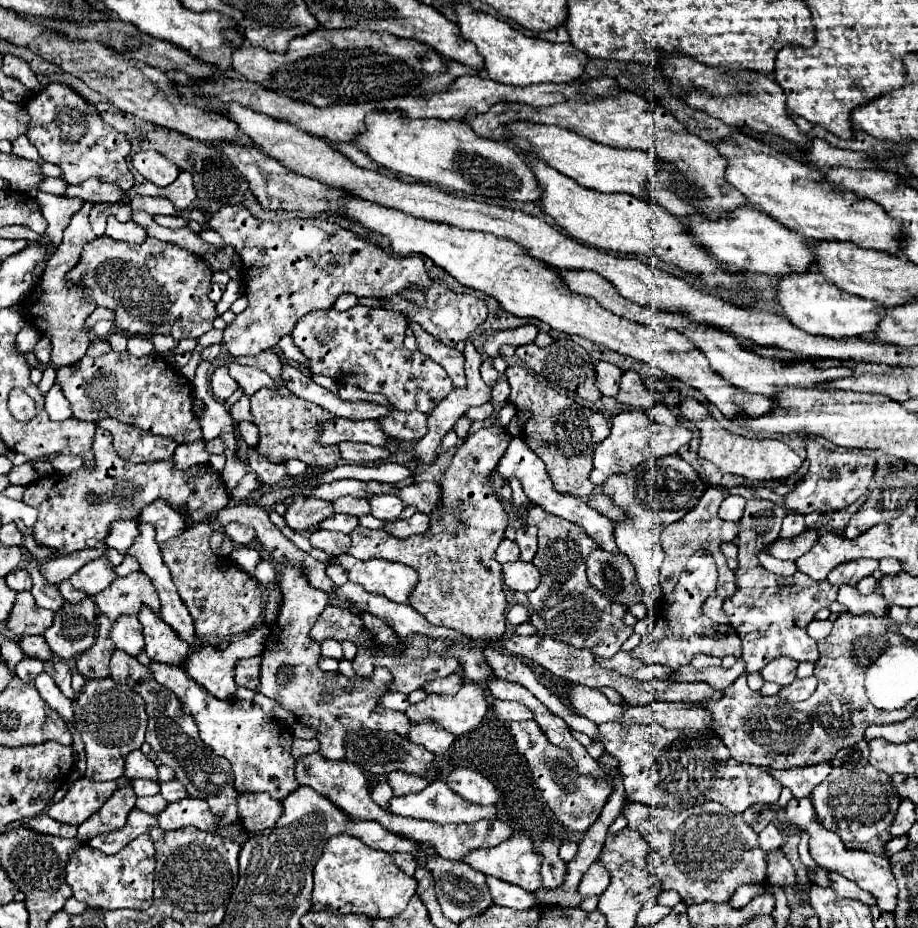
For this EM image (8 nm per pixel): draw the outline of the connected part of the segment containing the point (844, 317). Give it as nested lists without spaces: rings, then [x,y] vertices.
[[[795,272],[779,278],[777,304],[781,306],[787,320],[793,322],[797,328],[809,334],[821,334],[821,336],[833,336],[833,338],[861,336],[861,334],[873,332],[883,312],[881,304],[873,300],[865,300],[861,296],[841,292],[819,272],[801,272],[801,274]]]

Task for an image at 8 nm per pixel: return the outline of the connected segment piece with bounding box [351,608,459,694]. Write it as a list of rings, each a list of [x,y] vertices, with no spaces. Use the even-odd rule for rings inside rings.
[[[351,608],[351,612],[355,616],[361,616],[361,620],[365,620],[365,626],[369,628],[369,632],[373,632],[373,642],[377,644],[377,648],[361,648],[357,644],[357,656],[353,658],[353,670],[359,676],[369,676],[373,672],[373,668],[383,666],[395,676],[395,682],[391,684],[389,690],[411,694],[411,692],[423,688],[425,684],[433,682],[435,678],[445,678],[445,676],[453,674],[459,668],[459,662],[455,658],[437,658],[437,656],[407,658],[405,652],[401,652],[401,640],[397,636],[397,632],[393,632],[393,628],[387,624],[387,620],[381,620],[379,616],[369,616],[367,612],[357,612],[357,608]]]

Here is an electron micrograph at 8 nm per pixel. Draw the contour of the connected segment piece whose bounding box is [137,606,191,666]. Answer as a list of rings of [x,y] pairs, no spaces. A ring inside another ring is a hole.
[[[141,608],[137,612],[139,622],[143,624],[145,636],[145,652],[155,662],[181,666],[189,654],[189,644],[185,644],[161,616],[157,616],[151,608]]]

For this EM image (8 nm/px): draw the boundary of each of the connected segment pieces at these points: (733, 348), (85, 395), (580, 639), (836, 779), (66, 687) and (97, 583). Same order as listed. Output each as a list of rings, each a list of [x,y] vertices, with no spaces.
[[[685,328],[681,332],[691,344],[701,348],[701,352],[705,354],[705,358],[709,360],[711,368],[717,374],[721,374],[733,386],[743,388],[745,392],[753,392],[753,394],[771,396],[777,388],[783,388],[783,386],[813,388],[813,386],[819,386],[821,382],[843,378],[843,376],[851,374],[851,370],[847,370],[847,368],[827,368],[825,370],[825,368],[813,368],[813,364],[781,364],[781,360],[769,360],[765,356],[759,356],[751,348],[745,348],[743,344],[739,344],[739,340],[735,336],[721,332],[717,328]]]
[[[97,338],[89,344],[77,370],[69,370],[67,366],[57,368],[57,382],[71,404],[73,416],[79,420],[99,422],[101,418],[115,418],[145,432],[169,436],[177,444],[203,440],[199,420],[191,412],[191,382],[159,354],[143,358],[127,352],[119,354],[113,352],[107,340]]]
[[[539,506],[529,510],[527,524],[539,528],[539,550],[533,558],[533,564],[541,572],[541,584],[527,594],[531,610],[529,622],[543,636],[571,644],[575,648],[591,650],[603,658],[613,658],[621,644],[633,634],[633,628],[623,624],[627,608],[609,602],[587,580],[585,560],[593,550],[599,548],[599,544],[591,536],[585,536],[577,524],[547,514]]]
[[[843,766],[833,768],[831,774],[813,790],[811,800],[817,818],[825,828],[835,830],[847,848],[867,852],[883,852],[883,844],[891,838],[889,826],[901,802],[891,780],[871,766],[861,770],[849,770]]]
[[[53,660],[53,662],[47,662],[45,664],[45,672],[55,672],[53,674],[53,680],[55,684],[59,686],[59,690],[69,698],[69,700],[75,700],[75,690],[71,688],[71,668],[61,662],[61,660]]]
[[[97,558],[97,560],[91,560],[89,564],[85,564],[85,568],[77,570],[69,580],[71,580],[73,588],[85,592],[87,596],[93,596],[93,594],[101,592],[113,578],[115,578],[113,564],[109,564],[103,558]]]

